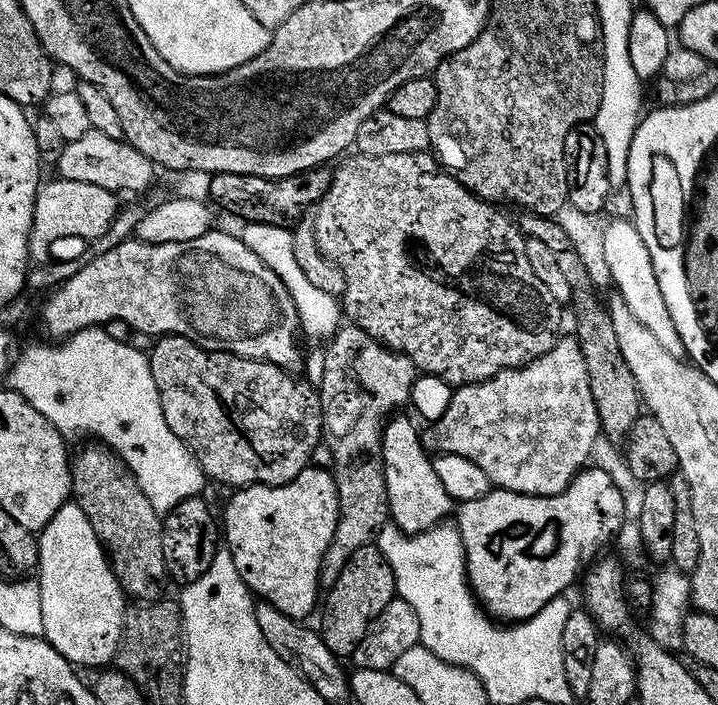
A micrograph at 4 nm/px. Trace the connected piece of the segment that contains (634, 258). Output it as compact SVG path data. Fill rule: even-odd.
M616 218L612 225L608 224L604 229L605 236L605 264L610 268L612 284L619 296L624 299L626 306L670 350L670 354L680 356L684 352L684 343L680 340L678 330L670 318L670 310L662 298L662 290L658 290L658 278L654 274L654 266L650 258L650 250L646 250L646 242L638 234L635 223L628 218Z

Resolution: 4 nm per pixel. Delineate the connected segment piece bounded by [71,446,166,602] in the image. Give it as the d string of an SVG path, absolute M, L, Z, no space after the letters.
M107 446L95 447L84 448L71 457L74 502L90 518L120 587L133 601L151 602L161 595L160 583L166 580L161 513L150 506L150 498L138 486L123 458Z

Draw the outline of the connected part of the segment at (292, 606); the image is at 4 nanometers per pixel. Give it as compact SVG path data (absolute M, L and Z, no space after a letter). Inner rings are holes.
M309 466L302 469L297 476L290 482L285 484L249 484L246 488L235 489L231 493L232 497L228 500L228 505L224 508L224 516L222 512L222 540L230 554L233 555L234 563L238 568L239 574L242 576L243 582L252 593L253 597L259 598L261 601L269 603L270 606L276 607L284 615L297 621L307 621L307 616L312 611L317 611L318 597L321 595L320 586L320 567L322 566L322 558L326 554L326 550L330 546L330 538L334 538L334 526L340 517L340 507L338 506L338 490L336 489L336 480L332 477L331 471L327 467L315 468Z

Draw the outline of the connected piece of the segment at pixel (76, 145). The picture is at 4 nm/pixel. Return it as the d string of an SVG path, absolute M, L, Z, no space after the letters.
M98 130L87 131L82 138L65 143L58 162L54 165L59 179L90 182L115 192L142 192L149 188L156 174L152 160L130 146L125 140L116 140Z

